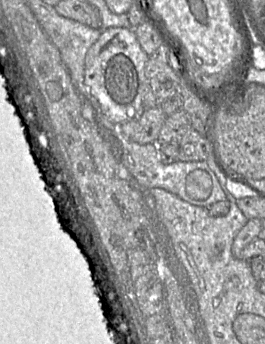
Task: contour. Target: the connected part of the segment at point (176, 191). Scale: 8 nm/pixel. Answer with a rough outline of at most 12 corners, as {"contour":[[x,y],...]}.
{"contour":[[122,138],[121,164],[146,188],[210,207],[226,200],[206,161],[160,160]]}

